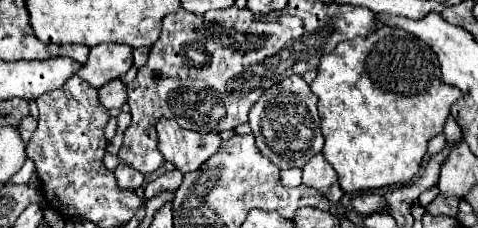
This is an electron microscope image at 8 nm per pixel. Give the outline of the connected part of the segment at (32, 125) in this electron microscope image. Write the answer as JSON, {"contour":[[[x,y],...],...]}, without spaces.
{"contour":[[[27,115],[27,117],[25,117],[25,121],[21,121],[19,129],[21,129],[21,135],[23,135],[23,141],[27,143],[27,141],[31,139],[33,131],[37,129],[37,119],[35,119],[33,115]]]}

